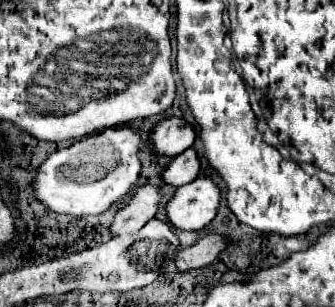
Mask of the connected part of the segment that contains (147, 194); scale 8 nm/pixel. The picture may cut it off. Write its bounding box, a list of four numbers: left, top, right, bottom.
[108,185,162,235]

